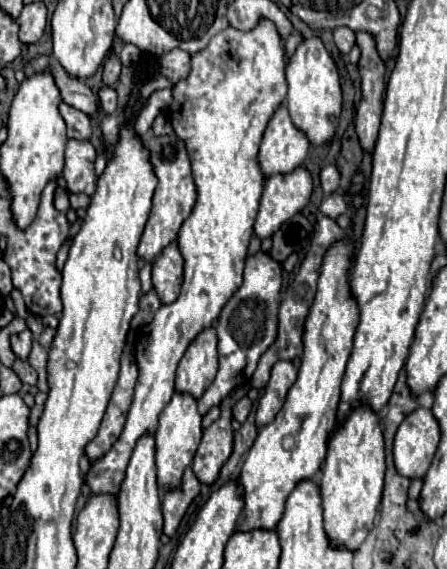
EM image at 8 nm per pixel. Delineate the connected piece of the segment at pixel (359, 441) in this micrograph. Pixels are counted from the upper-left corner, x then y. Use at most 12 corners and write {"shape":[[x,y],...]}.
{"shape":[[355,408],[319,478],[325,534],[355,552],[375,526],[379,416]]}

